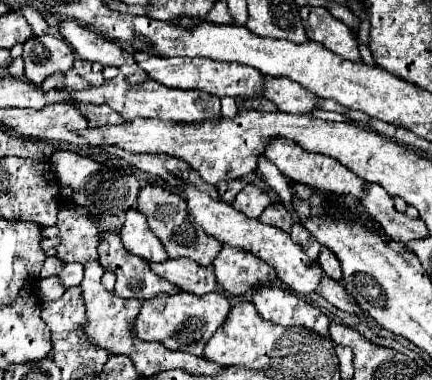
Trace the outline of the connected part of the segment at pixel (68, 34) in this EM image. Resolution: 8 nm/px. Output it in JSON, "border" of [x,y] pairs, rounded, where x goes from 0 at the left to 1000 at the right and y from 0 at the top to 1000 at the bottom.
{"border":[[[148,55],[139,66],[139,87],[190,155],[273,176],[287,197],[296,197],[292,213],[301,224],[324,224],[343,203],[338,192],[324,187],[324,176],[315,176],[315,166],[306,166],[306,145],[287,124],[241,103],[236,92],[222,92],[218,82],[181,66],[176,55]]]}

